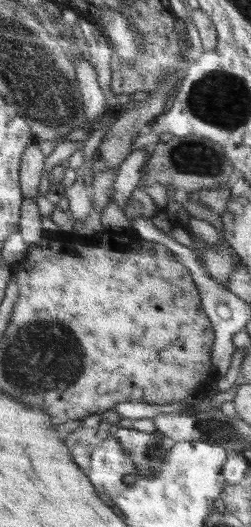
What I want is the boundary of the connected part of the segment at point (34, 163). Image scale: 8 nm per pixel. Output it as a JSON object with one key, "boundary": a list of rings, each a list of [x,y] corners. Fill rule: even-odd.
{"boundary":[[[36,142],[29,143],[21,156],[20,187],[23,198],[33,198],[37,202],[39,183],[43,176],[46,157],[42,154]]]}

